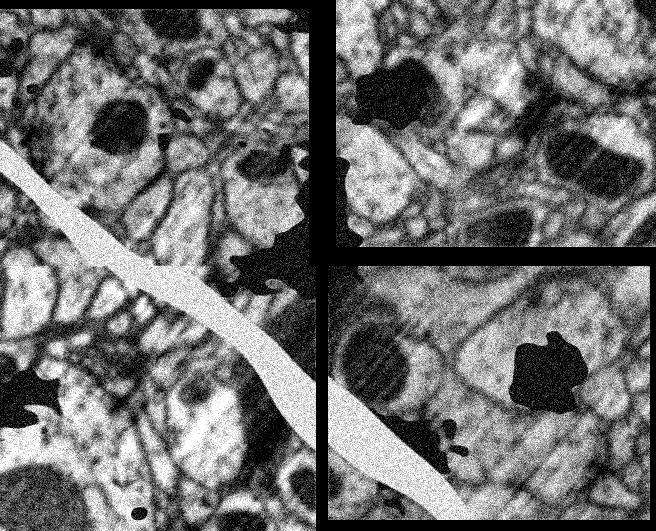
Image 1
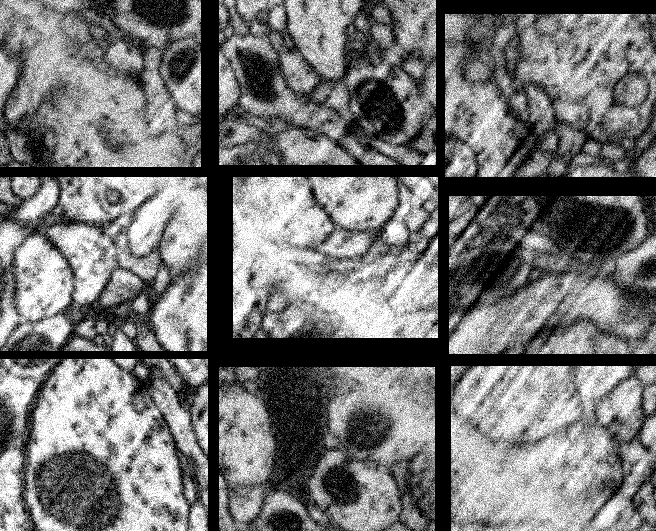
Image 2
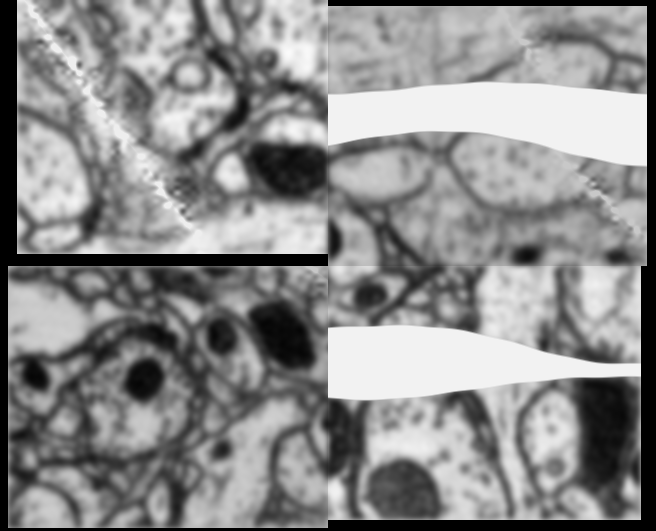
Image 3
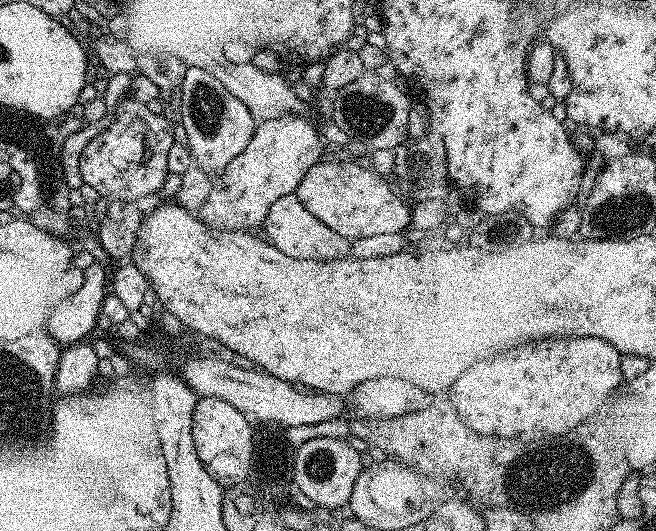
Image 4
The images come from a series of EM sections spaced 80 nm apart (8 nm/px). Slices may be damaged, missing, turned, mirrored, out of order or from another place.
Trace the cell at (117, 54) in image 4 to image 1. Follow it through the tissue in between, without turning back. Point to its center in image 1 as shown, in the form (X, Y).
(45, 13)

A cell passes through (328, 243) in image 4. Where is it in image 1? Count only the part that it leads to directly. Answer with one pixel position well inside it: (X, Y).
(264, 201)

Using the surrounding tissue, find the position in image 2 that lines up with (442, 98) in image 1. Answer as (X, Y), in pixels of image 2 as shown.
(409, 117)

